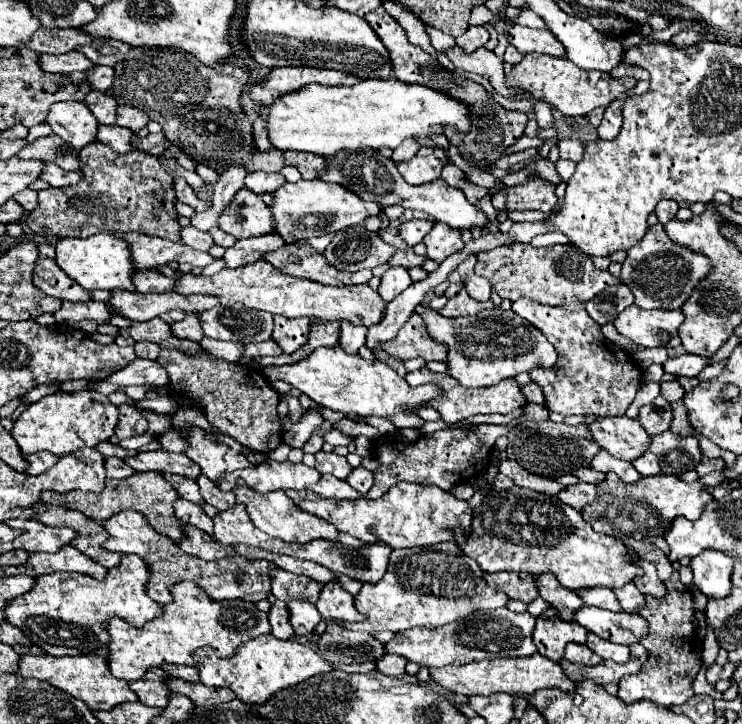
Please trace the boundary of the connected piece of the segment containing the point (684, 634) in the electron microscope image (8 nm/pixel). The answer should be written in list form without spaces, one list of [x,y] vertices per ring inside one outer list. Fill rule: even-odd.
[[[665,581],[667,585],[667,597],[655,599],[651,595],[645,595],[647,605],[643,611],[639,611],[651,627],[651,635],[643,639],[643,645],[651,651],[651,659],[641,667],[639,675],[627,675],[619,681],[619,699],[623,703],[635,703],[641,699],[649,699],[661,707],[673,707],[683,705],[691,695],[691,683],[695,675],[699,673],[701,663],[693,657],[693,641],[695,641],[695,629],[693,629],[693,601],[689,589],[681,581]]]

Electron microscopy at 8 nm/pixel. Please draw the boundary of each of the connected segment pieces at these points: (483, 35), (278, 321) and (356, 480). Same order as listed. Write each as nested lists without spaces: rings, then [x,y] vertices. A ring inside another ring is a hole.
[[[469,27],[463,35],[455,37],[455,41],[465,53],[473,53],[477,47],[483,47],[489,41],[489,33],[485,27]]]
[[[275,315],[273,319],[275,319],[273,339],[283,347],[283,353],[293,353],[307,343],[309,329],[311,329],[311,321],[307,317],[287,319],[287,317]]]
[[[357,467],[357,469],[353,469],[351,479],[349,479],[347,483],[349,483],[351,487],[355,487],[361,495],[367,495],[367,491],[369,491],[371,485],[373,485],[373,481],[375,481],[373,471],[369,471],[369,469],[365,469],[365,467]]]

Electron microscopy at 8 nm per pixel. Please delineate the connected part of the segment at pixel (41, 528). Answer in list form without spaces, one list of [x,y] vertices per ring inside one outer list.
[[[13,519],[13,521],[7,521],[7,525],[23,529],[23,535],[19,539],[15,539],[13,545],[17,549],[23,549],[29,553],[37,553],[37,551],[55,553],[77,537],[77,533],[69,527],[49,527],[35,519],[29,519],[29,521]]]

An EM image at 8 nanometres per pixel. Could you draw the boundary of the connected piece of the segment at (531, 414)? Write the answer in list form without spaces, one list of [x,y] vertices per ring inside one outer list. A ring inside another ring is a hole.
[[[527,403],[527,407],[523,407],[523,415],[521,417],[523,419],[529,419],[529,421],[543,421],[543,419],[547,419],[547,415],[549,415],[547,407]]]

